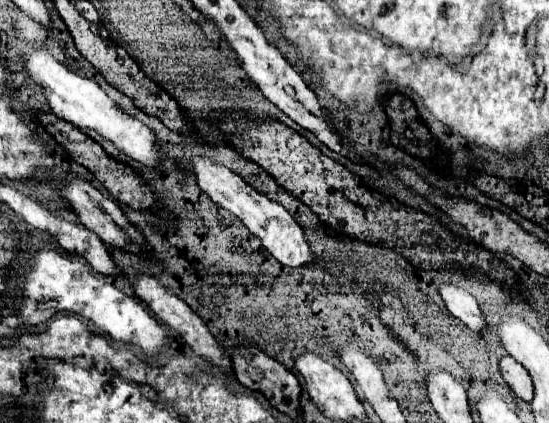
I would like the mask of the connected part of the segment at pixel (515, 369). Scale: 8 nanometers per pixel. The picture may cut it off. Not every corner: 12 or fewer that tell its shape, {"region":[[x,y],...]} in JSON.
{"region":[[512,356],[500,358],[500,372],[514,394],[532,400],[532,378]]}

